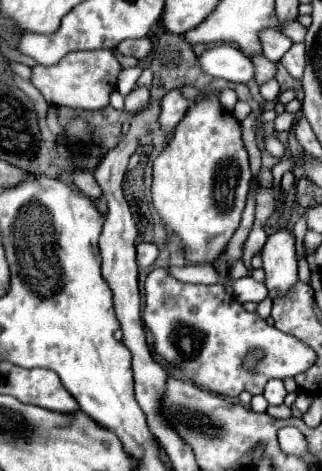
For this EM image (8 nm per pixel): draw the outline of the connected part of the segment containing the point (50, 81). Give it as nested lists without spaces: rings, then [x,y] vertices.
[[[112,50],[70,52],[54,66],[34,66],[30,82],[42,92],[50,106],[68,106],[76,110],[100,110],[108,106],[108,96],[116,88],[122,66]]]

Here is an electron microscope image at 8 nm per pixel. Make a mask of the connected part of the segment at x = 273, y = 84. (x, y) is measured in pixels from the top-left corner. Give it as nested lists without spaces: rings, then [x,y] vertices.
[[[274,78],[260,86],[260,94],[262,94],[264,100],[276,100],[276,98],[278,98],[278,92],[280,92],[280,90],[278,90],[278,82],[276,82]]]

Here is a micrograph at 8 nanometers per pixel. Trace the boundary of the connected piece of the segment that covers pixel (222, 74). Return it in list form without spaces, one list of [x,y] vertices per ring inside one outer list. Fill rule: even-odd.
[[[218,44],[198,56],[200,68],[214,76],[230,82],[248,82],[254,78],[254,66],[248,56],[230,44]]]

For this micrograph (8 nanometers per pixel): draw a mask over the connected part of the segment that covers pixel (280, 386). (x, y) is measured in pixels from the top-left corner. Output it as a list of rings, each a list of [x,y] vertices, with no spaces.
[[[270,380],[264,388],[264,398],[274,404],[274,406],[280,406],[284,402],[284,396],[286,396],[286,390],[284,390],[284,382],[282,380]]]

